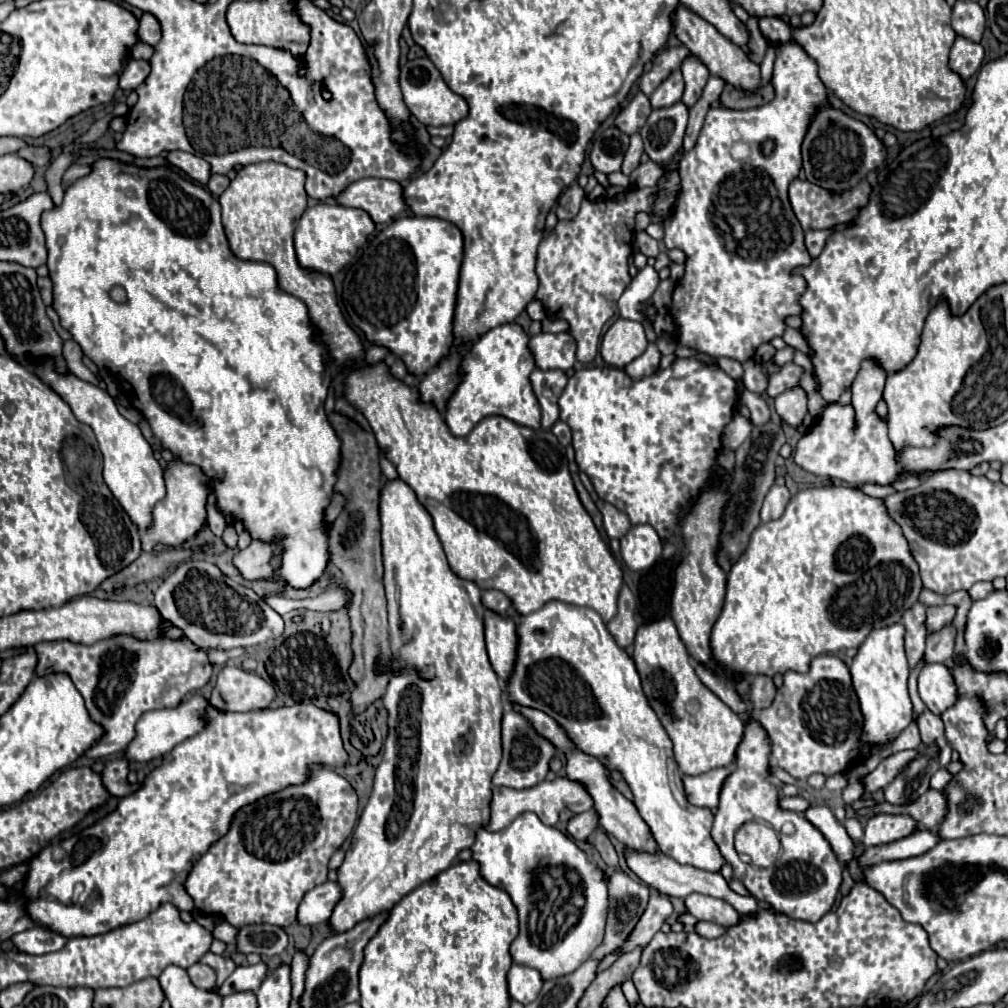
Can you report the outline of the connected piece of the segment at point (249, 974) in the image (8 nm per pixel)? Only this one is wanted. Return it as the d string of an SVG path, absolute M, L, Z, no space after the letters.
M263 962L255 966L237 966L235 972L219 988L219 996L229 996L237 992L255 992L265 976L267 976L267 964Z

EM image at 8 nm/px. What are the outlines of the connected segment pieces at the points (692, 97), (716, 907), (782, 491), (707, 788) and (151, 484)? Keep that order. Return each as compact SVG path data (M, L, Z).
M689 56L683 66L681 66L681 72L683 72L683 78L685 78L685 92L683 92L683 98L681 102L691 108L699 98L701 98L701 92L703 92L703 86L709 78L709 70L695 58L695 56Z
M689 894L685 898L685 906L687 912L693 914L697 920L709 920L725 928L735 926L739 922L739 912L719 898L711 898L705 894Z
M773 486L763 502L763 508L761 508L761 520L763 522L769 522L769 520L775 520L779 518L783 512L785 512L785 506L789 502L791 494L787 490L787 486Z
M715 768L699 776L681 776L689 804L713 810L719 804L719 786L723 786L729 772L729 768Z
M37 358L33 372L71 406L79 422L85 422L87 426L93 428L99 442L99 450L103 454L105 484L119 500L123 510L127 510L131 520L139 526L139 530L145 530L151 524L151 510L155 502L159 502L165 494L165 480L163 470L153 456L151 444L141 434L141 428L119 414L113 398L103 388L89 384L71 372L59 374L51 358Z

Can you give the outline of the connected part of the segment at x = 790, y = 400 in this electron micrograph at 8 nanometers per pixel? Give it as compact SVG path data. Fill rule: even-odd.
M801 386L787 388L775 398L775 410L787 424L791 426L801 424L807 412L807 392Z

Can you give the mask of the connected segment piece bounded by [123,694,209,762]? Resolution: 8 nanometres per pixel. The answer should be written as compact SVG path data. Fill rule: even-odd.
M199 694L191 696L187 702L181 702L175 708L163 708L163 710L151 710L143 714L135 726L135 738L129 742L129 746L123 752L123 758L129 762L149 762L153 758L161 758L167 752L171 752L179 742L195 736L203 728L203 714L207 708L207 700Z

